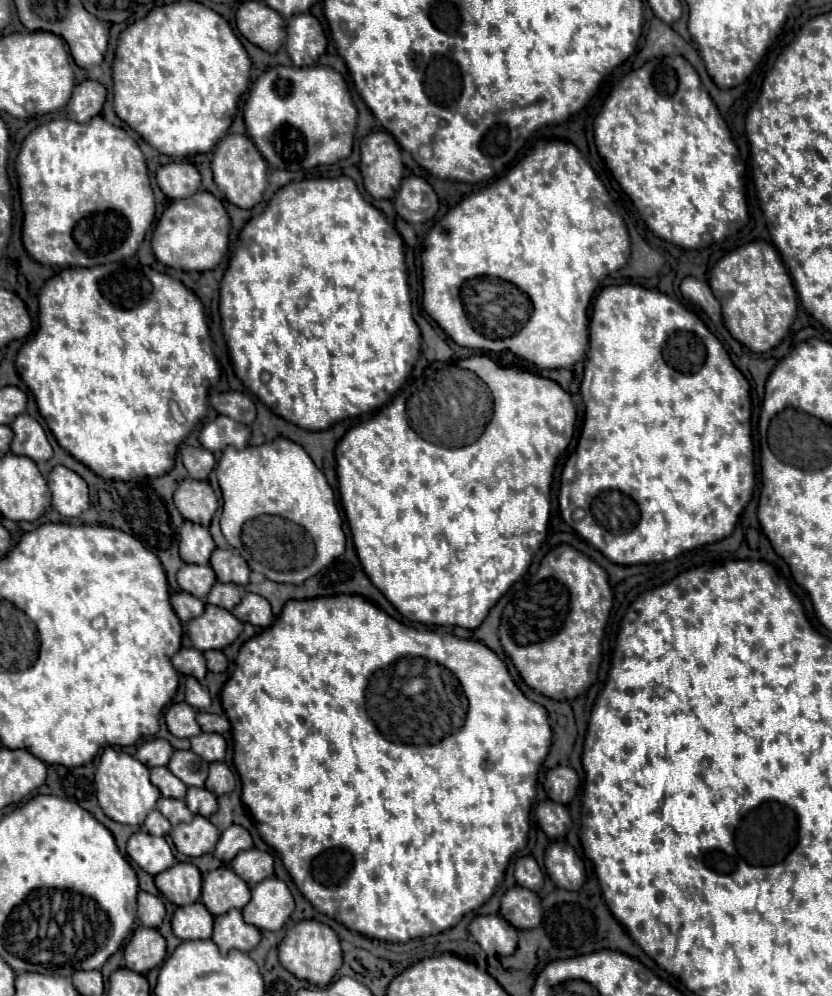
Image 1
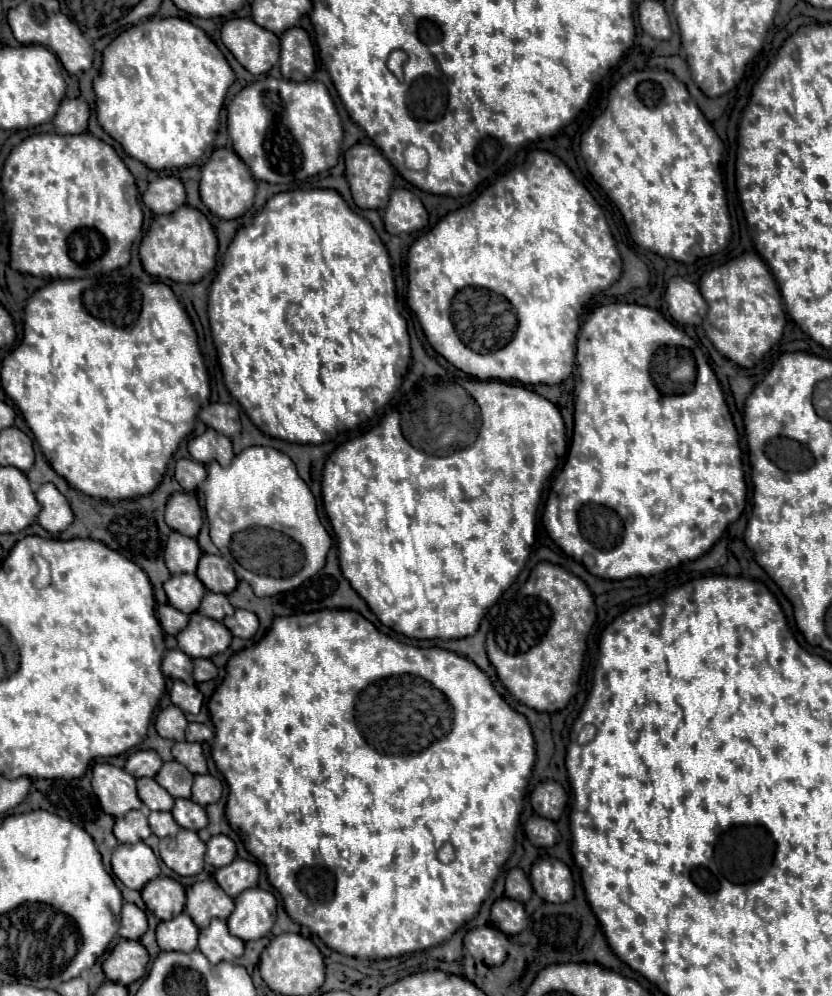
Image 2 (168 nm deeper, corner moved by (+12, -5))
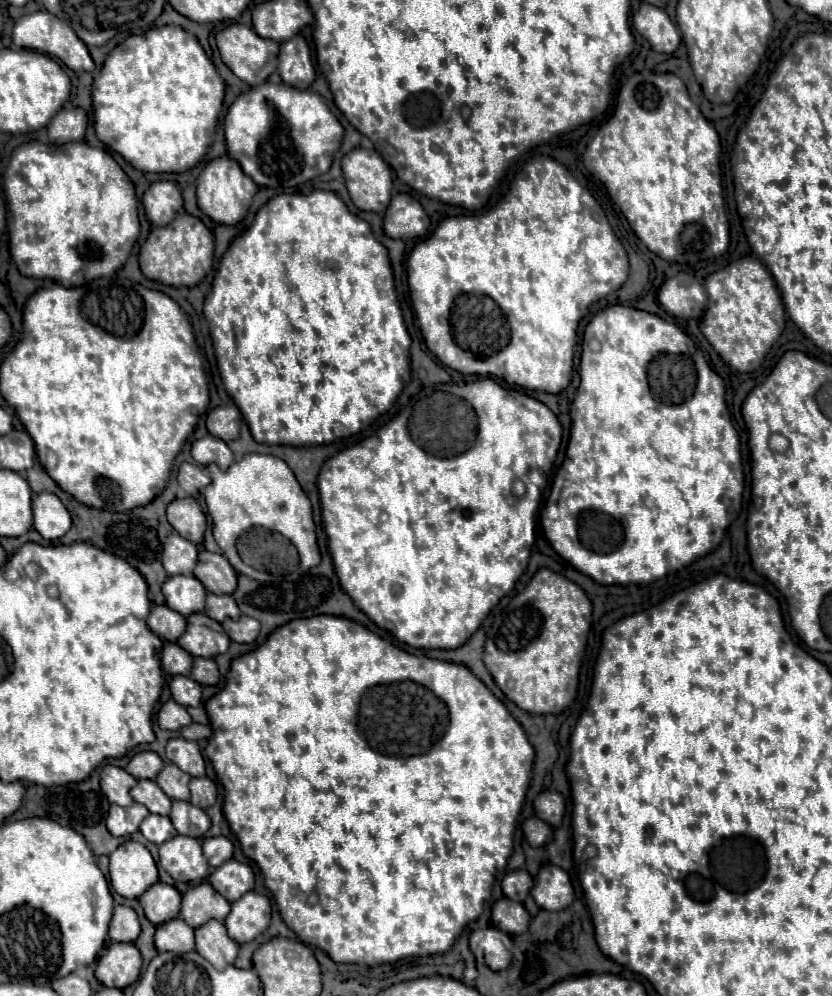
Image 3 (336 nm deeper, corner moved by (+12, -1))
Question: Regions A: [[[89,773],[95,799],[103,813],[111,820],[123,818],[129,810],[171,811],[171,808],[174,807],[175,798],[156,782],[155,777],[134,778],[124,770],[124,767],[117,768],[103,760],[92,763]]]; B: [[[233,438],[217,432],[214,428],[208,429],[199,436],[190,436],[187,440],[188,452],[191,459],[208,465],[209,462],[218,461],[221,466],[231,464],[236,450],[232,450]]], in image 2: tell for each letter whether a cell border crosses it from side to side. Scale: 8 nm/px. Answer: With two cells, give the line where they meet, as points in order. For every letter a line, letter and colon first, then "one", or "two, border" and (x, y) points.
A: two, border (137, 778), (137, 796), (144, 808)
B: one

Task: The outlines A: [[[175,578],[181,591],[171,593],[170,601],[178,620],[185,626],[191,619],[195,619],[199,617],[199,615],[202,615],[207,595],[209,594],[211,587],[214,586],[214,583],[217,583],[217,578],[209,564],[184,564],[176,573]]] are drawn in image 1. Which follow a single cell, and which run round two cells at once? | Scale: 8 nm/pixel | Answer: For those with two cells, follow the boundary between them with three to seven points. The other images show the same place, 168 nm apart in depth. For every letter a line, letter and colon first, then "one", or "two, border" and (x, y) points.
A: two, border (181, 591), (189, 592), (205, 603)

